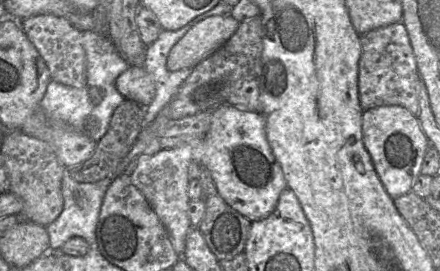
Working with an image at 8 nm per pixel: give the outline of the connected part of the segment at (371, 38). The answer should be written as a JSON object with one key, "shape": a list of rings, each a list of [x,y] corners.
{"shape":[[[393,23],[370,30],[360,35],[360,39],[362,50],[359,60],[358,93],[362,110],[383,105],[398,105],[417,117],[421,76],[403,23]]]}

